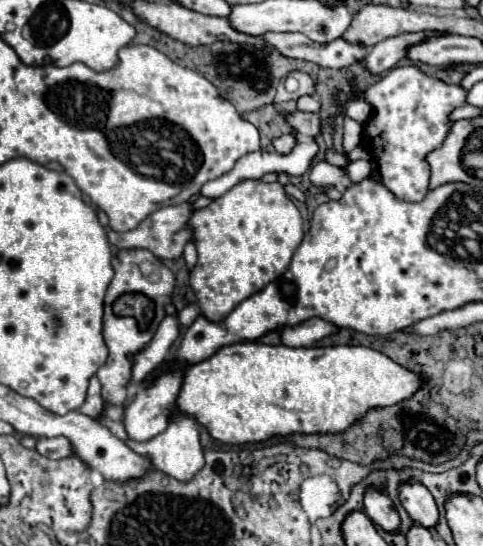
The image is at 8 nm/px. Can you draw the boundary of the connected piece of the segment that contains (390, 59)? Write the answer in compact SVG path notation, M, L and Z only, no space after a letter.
M424 30L424 32L406 32L388 40L378 42L370 54L366 56L366 66L370 72L378 74L378 72L386 72L392 66L396 66L396 62L400 58L404 58L408 54L408 50L424 40L430 40L434 36L446 36L446 32L438 32L438 30Z

